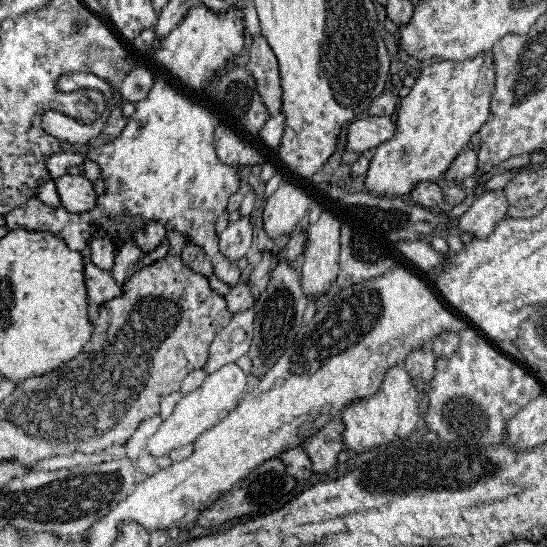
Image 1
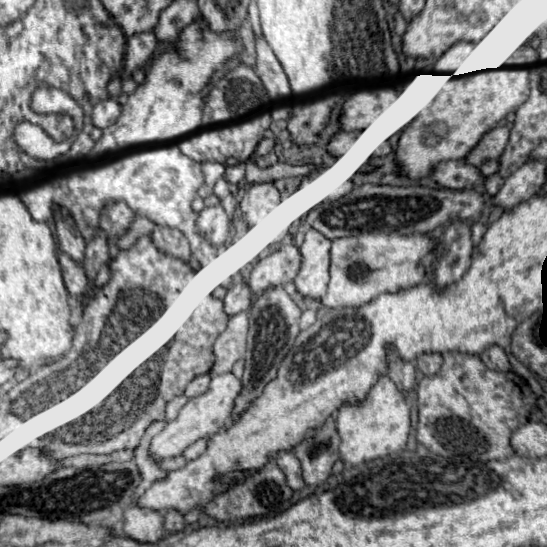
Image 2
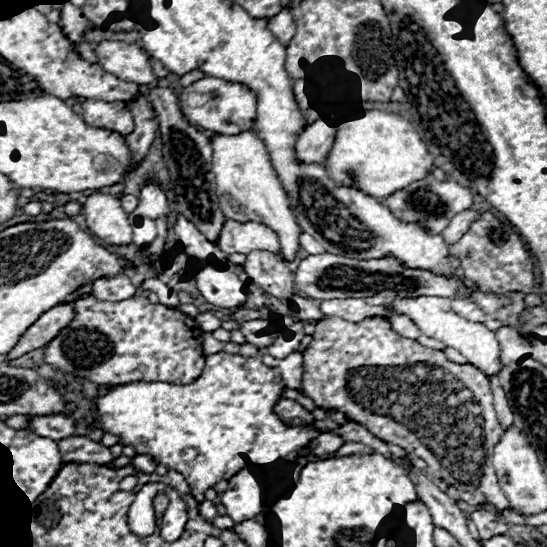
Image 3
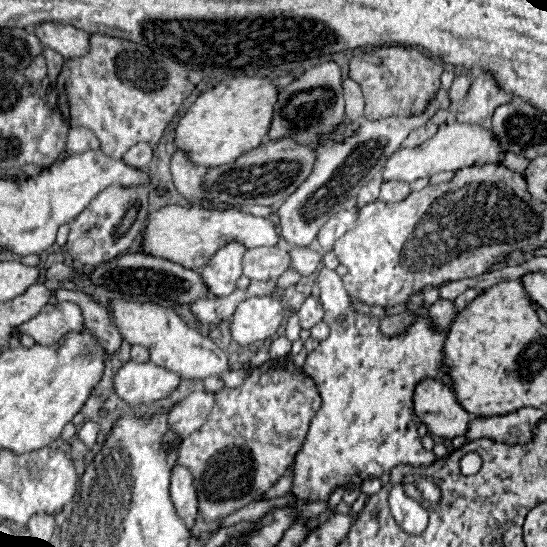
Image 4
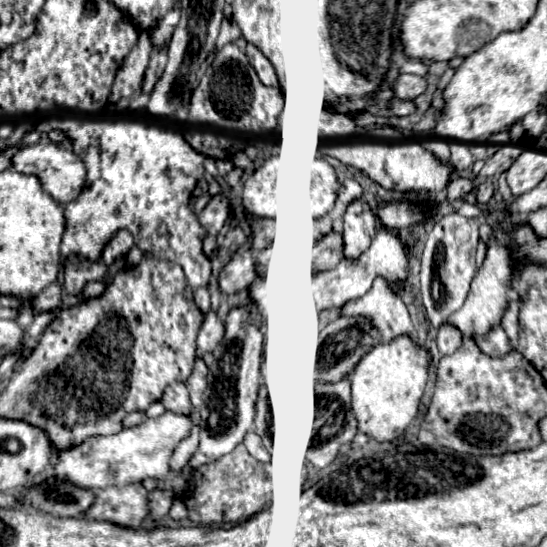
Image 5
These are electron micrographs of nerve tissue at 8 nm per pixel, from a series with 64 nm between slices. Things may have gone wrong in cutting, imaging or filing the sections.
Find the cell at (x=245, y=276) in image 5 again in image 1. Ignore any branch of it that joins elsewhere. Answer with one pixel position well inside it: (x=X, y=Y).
(x=240, y=299)

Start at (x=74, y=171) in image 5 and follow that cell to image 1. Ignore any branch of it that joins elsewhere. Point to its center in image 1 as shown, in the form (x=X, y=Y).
(x=79, y=197)

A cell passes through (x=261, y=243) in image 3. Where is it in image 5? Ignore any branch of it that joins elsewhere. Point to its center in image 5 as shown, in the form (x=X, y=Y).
(x=360, y=224)

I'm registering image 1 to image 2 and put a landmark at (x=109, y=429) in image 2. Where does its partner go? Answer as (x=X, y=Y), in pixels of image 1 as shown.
(x=101, y=424)

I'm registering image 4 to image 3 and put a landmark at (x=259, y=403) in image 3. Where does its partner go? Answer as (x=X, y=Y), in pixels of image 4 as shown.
(x=370, y=352)

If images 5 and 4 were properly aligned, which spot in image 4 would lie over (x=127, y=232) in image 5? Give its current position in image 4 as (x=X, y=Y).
(x=384, y=326)

